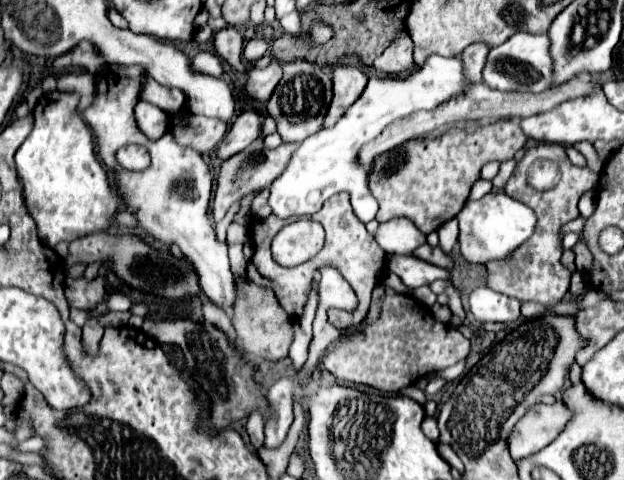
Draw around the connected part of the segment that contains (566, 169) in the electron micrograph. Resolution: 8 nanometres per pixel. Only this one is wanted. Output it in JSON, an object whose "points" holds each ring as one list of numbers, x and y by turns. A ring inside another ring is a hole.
{"points":[[538,144,538,146,526,148,524,158,516,164,512,176,508,178,504,192,508,196,528,204,534,210,538,224,536,224,534,234,528,238,528,242,524,242,524,246,520,246,520,250,516,250,516,254,512,254,504,260,494,260,494,262,486,264,488,286,492,290,518,298,522,302,540,302,544,306,554,306,562,300,562,296,570,288,570,272,560,264,562,242,558,238,558,232,566,222,580,216,578,200,584,192,596,188,596,178,598,178,598,174,594,174,590,168,572,166,572,162,568,162,564,146,560,146,560,144],[536,160,552,160,560,168,560,180,550,190,536,190,526,182,526,170]]}

